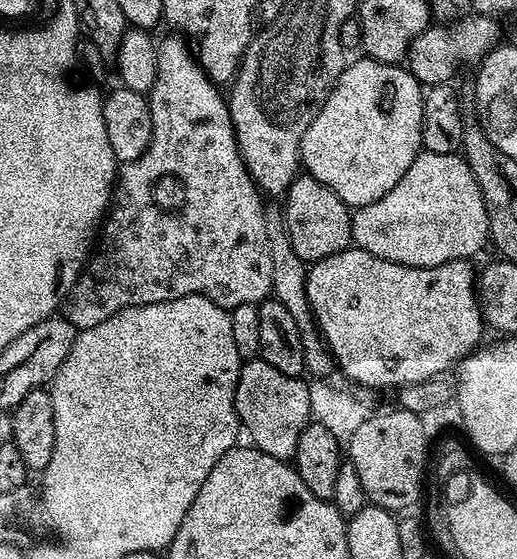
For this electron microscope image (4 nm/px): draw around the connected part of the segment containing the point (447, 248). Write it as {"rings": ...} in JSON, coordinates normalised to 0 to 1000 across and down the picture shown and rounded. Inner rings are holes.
{"rings":[[[812,268],[810,277],[799,288],[799,295],[791,295],[791,302],[783,302],[783,317],[776,317],[776,324],[768,324],[768,331],[760,331],[760,338],[752,338],[752,345],[745,345],[745,352],[737,352],[704,370],[685,372],[679,386],[679,433],[692,447],[706,453],[721,453],[721,460],[743,463],[745,467],[760,467],[776,474],[791,474],[793,478],[843,478],[845,474],[861,474],[878,463],[917,465],[917,456],[934,440],[944,440],[946,435],[942,376],[934,365],[930,338],[915,317],[907,295],[896,286],[894,275],[882,274],[870,277],[868,274],[838,274],[836,270]]]}

